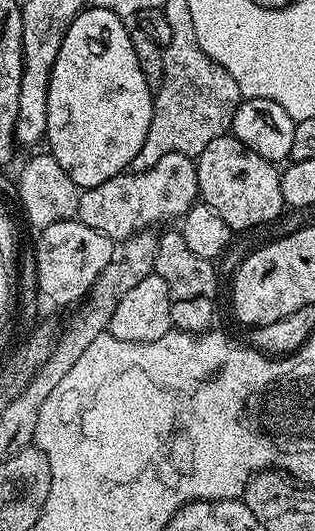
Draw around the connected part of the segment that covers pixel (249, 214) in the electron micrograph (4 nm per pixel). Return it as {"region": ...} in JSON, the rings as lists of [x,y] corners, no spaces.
{"region":[[[230,133],[209,141],[209,145],[205,145],[203,152],[197,156],[195,168],[202,202],[217,209],[232,232],[239,233],[242,227],[259,227],[277,218],[279,210],[284,210],[276,164],[268,163],[253,153],[253,149]]]}

